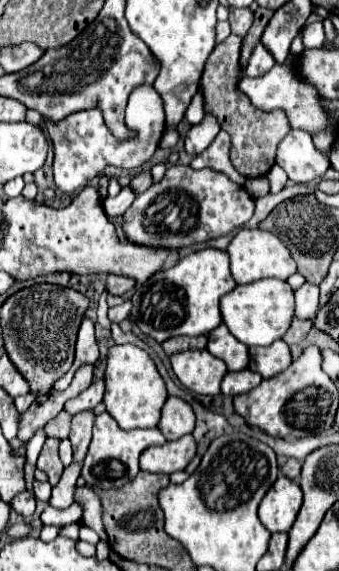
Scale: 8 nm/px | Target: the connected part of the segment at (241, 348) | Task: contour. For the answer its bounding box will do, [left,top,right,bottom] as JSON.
[208,325,250,371]

